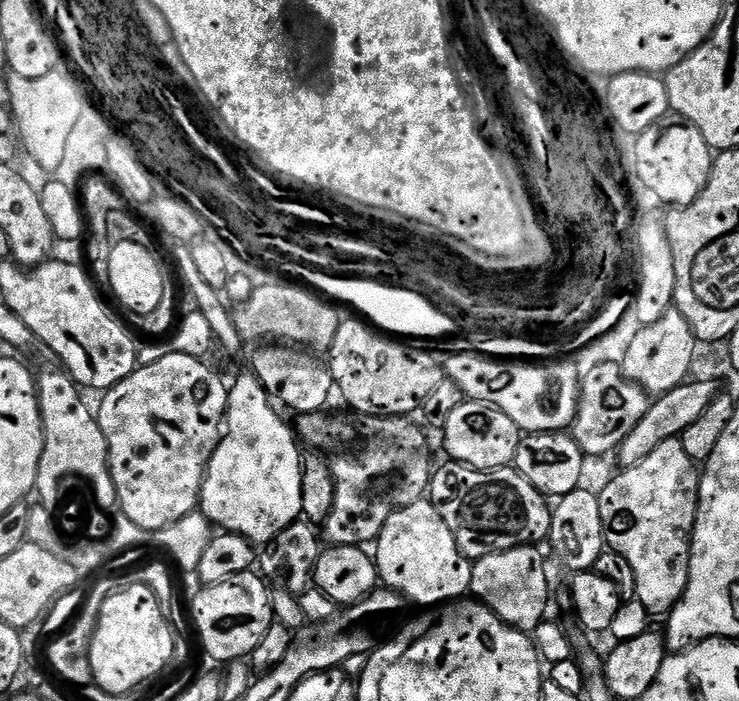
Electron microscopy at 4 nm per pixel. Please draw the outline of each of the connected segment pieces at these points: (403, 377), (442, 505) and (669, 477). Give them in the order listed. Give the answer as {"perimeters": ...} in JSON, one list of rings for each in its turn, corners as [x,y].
{"perimeters":[[[[341,319],[338,334],[334,334],[334,342],[326,353],[326,367],[332,373],[335,391],[340,391],[341,398],[354,411],[371,418],[408,418],[419,413],[438,382],[446,379],[441,361],[428,352],[407,348],[407,343],[397,342],[371,327],[368,329],[365,321],[360,320]]],[[[447,463],[433,471],[430,499],[442,514],[442,522],[450,526],[461,554],[475,562],[486,555],[547,541],[552,521],[549,501],[515,467],[474,470],[464,464]]],[[[679,437],[667,439],[662,446],[654,449],[642,462],[634,467],[618,472],[604,489],[599,489],[600,509],[602,510],[602,530],[604,543],[615,555],[626,558],[634,570],[636,583],[636,599],[646,606],[649,617],[667,617],[674,605],[682,598],[688,581],[690,566],[690,546],[692,531],[696,521],[696,508],[700,504],[701,469],[697,461],[686,454],[686,446],[682,446]]]]}

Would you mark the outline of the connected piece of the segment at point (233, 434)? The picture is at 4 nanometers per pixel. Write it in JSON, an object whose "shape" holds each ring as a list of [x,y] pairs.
{"shape":[[[247,374],[247,376],[238,377],[234,382],[231,381],[228,390],[226,427],[223,429],[220,445],[214,450],[214,454],[208,463],[208,469],[204,472],[204,484],[200,487],[200,502],[198,508],[199,511],[203,512],[204,517],[217,529],[238,534],[242,538],[249,540],[253,546],[271,545],[277,536],[282,534],[290,525],[295,524],[301,519],[302,514],[300,514],[300,511],[304,508],[304,468],[300,465],[301,445],[298,443],[298,437],[294,431],[293,425],[289,423],[289,421],[287,424],[287,422],[276,413],[276,409],[278,408],[272,396],[269,395],[267,389],[264,388],[262,382],[256,375]]]}

